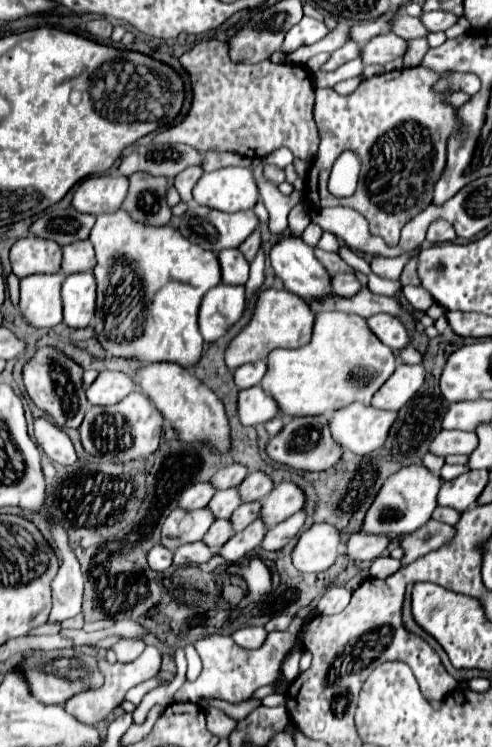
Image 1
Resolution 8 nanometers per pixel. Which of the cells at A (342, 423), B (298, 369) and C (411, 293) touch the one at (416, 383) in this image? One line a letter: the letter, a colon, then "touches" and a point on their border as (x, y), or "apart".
A: touches (383, 409)
B: touches (380, 388)
C: apart

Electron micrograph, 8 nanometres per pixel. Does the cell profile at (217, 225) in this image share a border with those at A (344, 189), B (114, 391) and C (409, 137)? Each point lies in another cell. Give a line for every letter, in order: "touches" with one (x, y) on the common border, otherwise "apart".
A: apart
B: apart
C: apart

